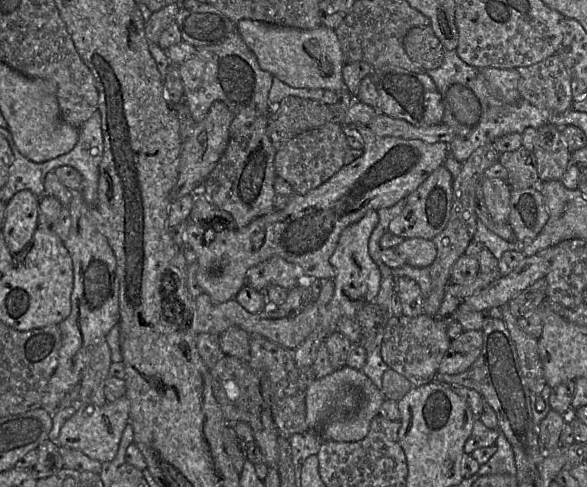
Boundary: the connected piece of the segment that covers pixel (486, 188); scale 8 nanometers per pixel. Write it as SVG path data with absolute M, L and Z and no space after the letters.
M487 178L482 182L482 194L485 205L494 222L507 224L511 211L512 189L505 180Z

